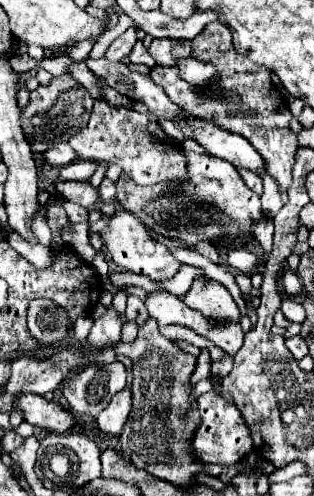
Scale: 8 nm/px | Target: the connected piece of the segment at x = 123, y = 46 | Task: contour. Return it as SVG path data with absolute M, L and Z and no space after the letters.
M129 27L129 29L123 33L123 37L115 39L115 41L109 45L109 49L107 49L107 53L105 53L105 59L123 59L125 55L131 53L135 41L137 41L137 37L135 37L135 27Z

